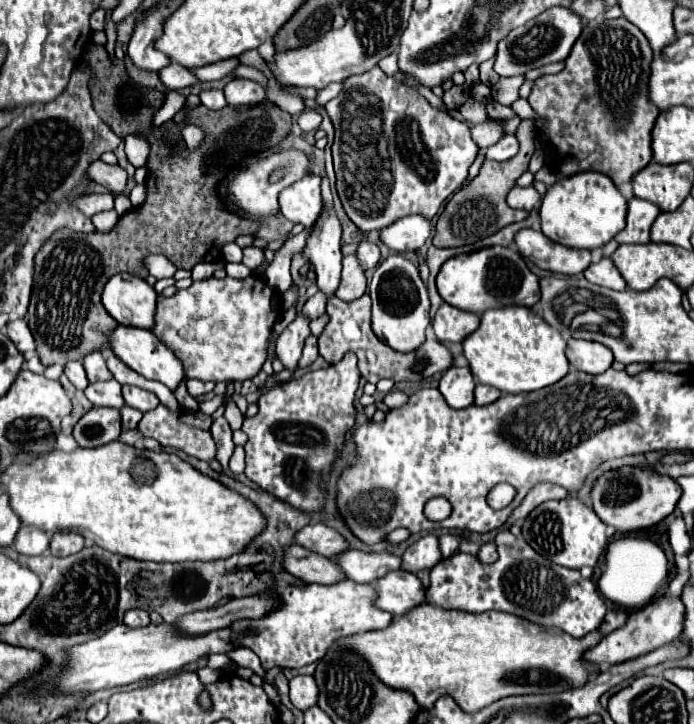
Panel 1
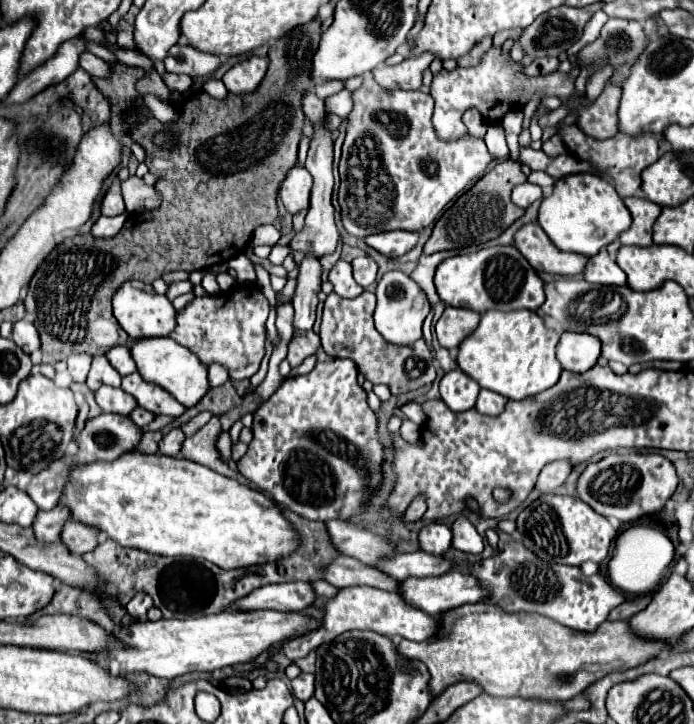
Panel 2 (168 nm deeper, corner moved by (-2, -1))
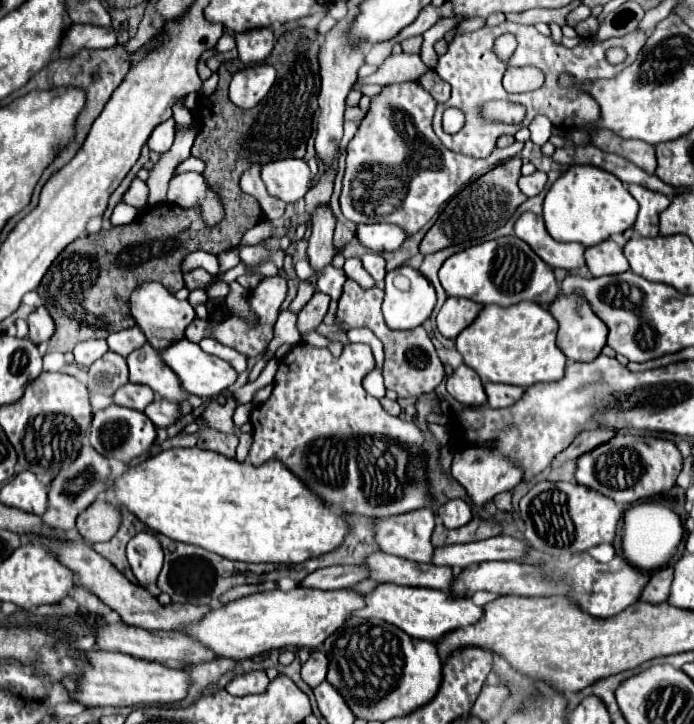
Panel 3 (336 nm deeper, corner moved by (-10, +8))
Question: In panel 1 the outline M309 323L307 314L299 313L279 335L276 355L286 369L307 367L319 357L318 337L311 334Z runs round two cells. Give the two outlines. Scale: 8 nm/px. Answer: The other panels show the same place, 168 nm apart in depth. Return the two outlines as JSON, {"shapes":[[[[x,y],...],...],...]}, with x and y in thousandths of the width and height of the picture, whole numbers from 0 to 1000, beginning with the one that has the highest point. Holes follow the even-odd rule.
{"shapes":[[[[431,432],[402,463],[398,472],[398,490],[412,510],[425,511],[429,507],[439,470],[450,463],[445,446],[447,439],[442,434]]],[[[445,463],[442,470],[439,470],[439,475],[437,478],[434,494],[429,499],[429,507],[442,507],[455,499],[457,493],[460,493],[458,486],[458,465],[454,463]]]]}

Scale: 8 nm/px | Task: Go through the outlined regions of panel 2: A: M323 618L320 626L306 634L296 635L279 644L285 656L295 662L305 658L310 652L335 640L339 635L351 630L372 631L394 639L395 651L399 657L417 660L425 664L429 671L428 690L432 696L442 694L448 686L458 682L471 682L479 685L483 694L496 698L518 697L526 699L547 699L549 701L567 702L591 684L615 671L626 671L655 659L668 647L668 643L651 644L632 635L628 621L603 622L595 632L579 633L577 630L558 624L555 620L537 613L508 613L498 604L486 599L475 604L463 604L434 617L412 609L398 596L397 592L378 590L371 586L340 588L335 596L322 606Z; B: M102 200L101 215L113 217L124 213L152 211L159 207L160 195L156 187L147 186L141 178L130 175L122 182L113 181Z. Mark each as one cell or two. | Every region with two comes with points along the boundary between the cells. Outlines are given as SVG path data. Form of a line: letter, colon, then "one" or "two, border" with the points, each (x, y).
A: two, border (438, 617), (437, 631), (429, 638), (420, 641), (413, 641), (404, 637), (394, 639)
B: two, border (120, 182), (119, 189), (126, 212)

